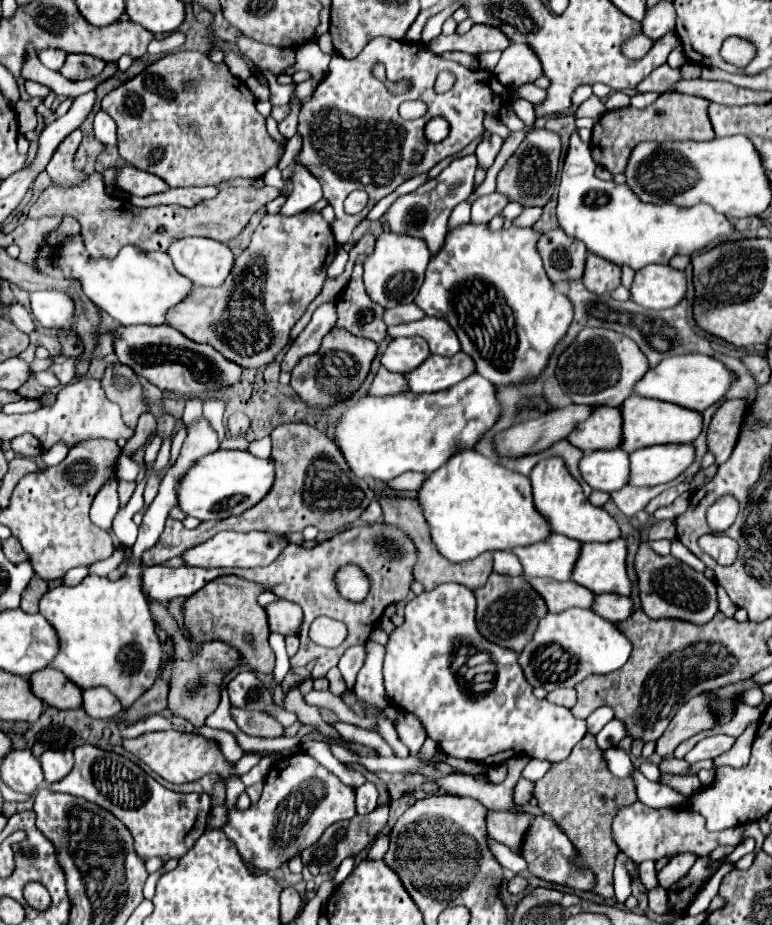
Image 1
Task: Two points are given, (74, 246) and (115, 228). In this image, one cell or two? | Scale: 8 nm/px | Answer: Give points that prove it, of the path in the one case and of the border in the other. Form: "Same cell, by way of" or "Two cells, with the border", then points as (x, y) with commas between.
Two cells, with the border (80, 232), (81, 235), (83, 235), (83, 239), (87, 250)

